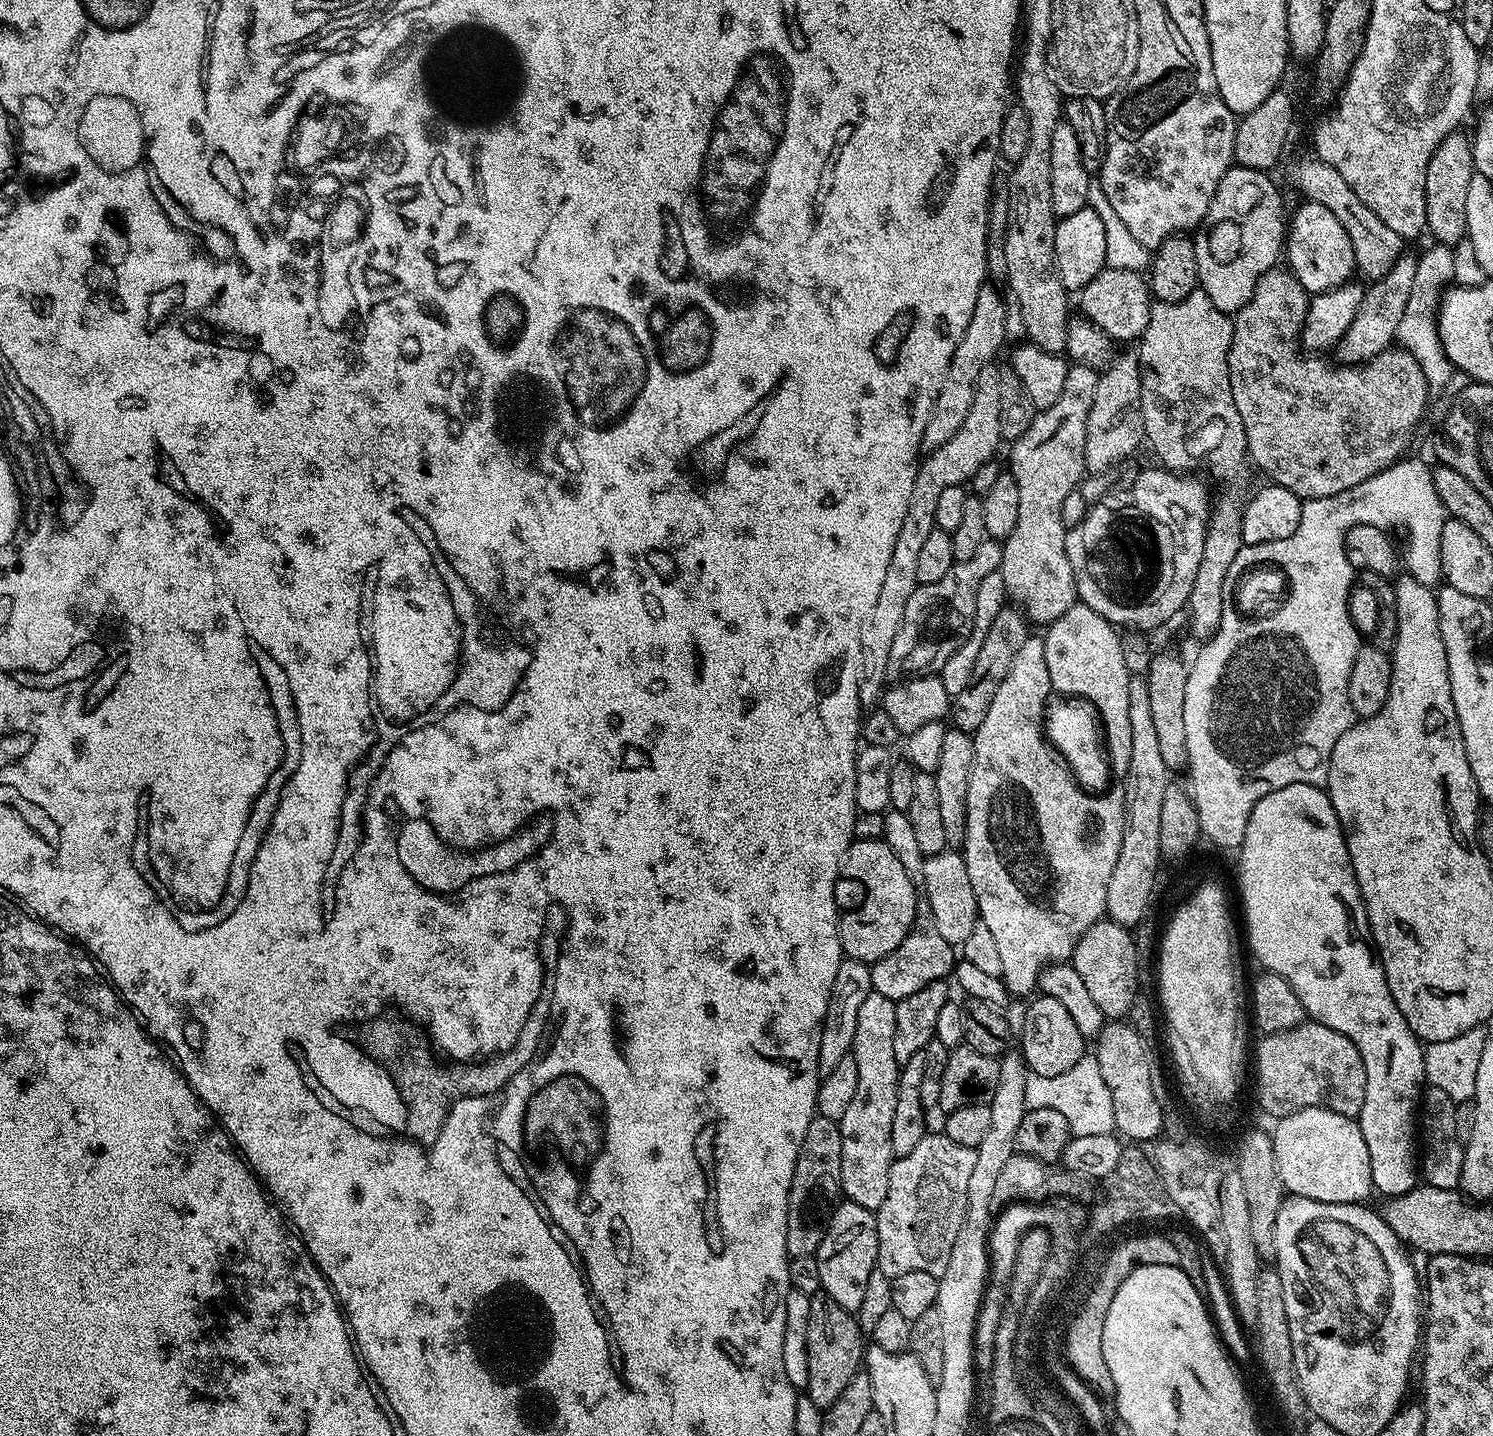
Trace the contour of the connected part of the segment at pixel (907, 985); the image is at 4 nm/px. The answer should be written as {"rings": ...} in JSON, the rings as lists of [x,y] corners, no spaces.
{"rings":[[[923,890],[916,893],[916,920],[912,923],[912,929],[902,938],[902,946],[898,950],[890,950],[886,958],[876,961],[871,965],[872,970],[872,990],[878,994],[886,994],[886,998],[897,1001],[902,998],[910,998],[922,986],[930,986],[930,982],[944,980],[953,971],[958,959],[954,954],[953,945],[938,934],[934,926],[934,914],[930,910],[930,902],[926,898]]]}

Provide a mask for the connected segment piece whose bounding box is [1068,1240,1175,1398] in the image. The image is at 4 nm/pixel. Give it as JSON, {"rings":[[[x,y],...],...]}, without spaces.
{"rings":[[[1136,1240],[1131,1244],[1124,1244],[1112,1256],[1112,1261],[1108,1264],[1107,1272],[1100,1278],[1100,1285],[1096,1286],[1090,1293],[1088,1305],[1082,1310],[1077,1321],[1072,1327],[1072,1337],[1068,1340],[1068,1352],[1072,1352],[1071,1365],[1074,1366],[1084,1383],[1090,1387],[1100,1398],[1115,1397],[1114,1378],[1110,1378],[1110,1370],[1106,1366],[1106,1358],[1102,1358],[1102,1330],[1106,1326],[1106,1314],[1110,1310],[1110,1302],[1114,1302],[1114,1294],[1118,1286],[1133,1271],[1147,1261],[1158,1260],[1162,1268],[1174,1267],[1175,1253],[1171,1245],[1163,1245],[1158,1240]]]}

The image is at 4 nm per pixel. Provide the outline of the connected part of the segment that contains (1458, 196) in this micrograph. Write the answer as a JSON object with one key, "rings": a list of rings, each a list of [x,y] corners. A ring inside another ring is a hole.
{"rings":[[[1457,130],[1442,138],[1438,150],[1426,166],[1426,232],[1435,243],[1454,246],[1468,235],[1466,226],[1466,194],[1474,175],[1472,142]]]}

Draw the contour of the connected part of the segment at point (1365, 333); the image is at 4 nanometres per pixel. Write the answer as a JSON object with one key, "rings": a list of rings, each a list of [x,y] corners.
{"rings":[[[1402,254],[1382,278],[1371,281],[1364,289],[1361,305],[1350,322],[1349,328],[1339,340],[1339,349],[1370,350],[1369,352],[1386,352],[1393,347],[1396,340],[1398,322],[1402,322],[1402,314],[1406,310],[1406,302],[1410,302],[1410,290],[1413,290],[1414,274],[1417,273],[1418,260],[1415,255]]]}

